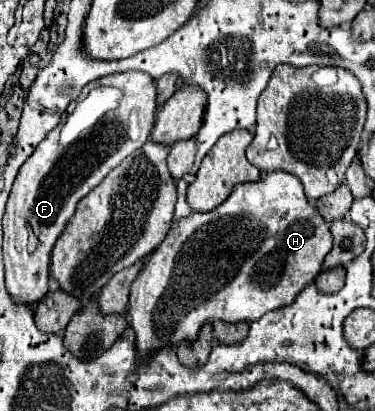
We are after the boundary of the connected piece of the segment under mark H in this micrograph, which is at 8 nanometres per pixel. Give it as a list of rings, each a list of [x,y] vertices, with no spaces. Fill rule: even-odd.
[[[273,170],[273,172],[267,172],[263,174],[261,180],[257,182],[243,182],[243,184],[237,184],[235,190],[231,192],[231,196],[221,204],[217,206],[215,210],[209,210],[209,212],[193,212],[191,216],[183,218],[177,222],[177,230],[179,230],[179,236],[175,238],[171,232],[167,234],[167,238],[159,244],[159,248],[147,258],[141,274],[137,276],[137,280],[131,284],[131,296],[129,296],[129,310],[127,310],[127,316],[131,318],[131,330],[135,332],[137,336],[137,350],[141,354],[151,354],[153,350],[161,350],[163,346],[177,346],[179,342],[183,342],[185,338],[193,340],[197,338],[201,326],[205,322],[213,322],[215,318],[221,318],[225,322],[239,322],[239,320],[247,320],[247,322],[253,322],[253,320],[259,320],[263,314],[275,310],[275,308],[281,308],[281,306],[287,306],[287,304],[293,304],[297,294],[315,280],[315,276],[323,270],[323,258],[329,254],[331,246],[333,246],[333,238],[331,238],[331,232],[329,232],[329,224],[325,222],[325,218],[321,218],[321,214],[317,212],[315,206],[309,204],[309,200],[305,198],[303,194],[303,186],[301,186],[301,180],[289,172],[283,172],[283,170]]]

